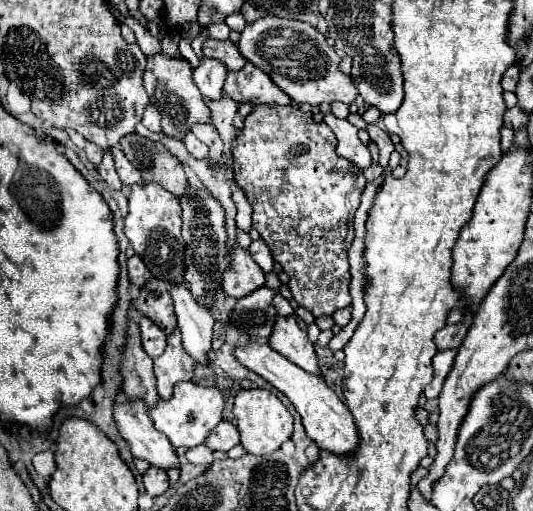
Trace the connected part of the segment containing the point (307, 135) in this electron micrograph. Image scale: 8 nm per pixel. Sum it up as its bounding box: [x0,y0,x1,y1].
[232,105,366,317]

